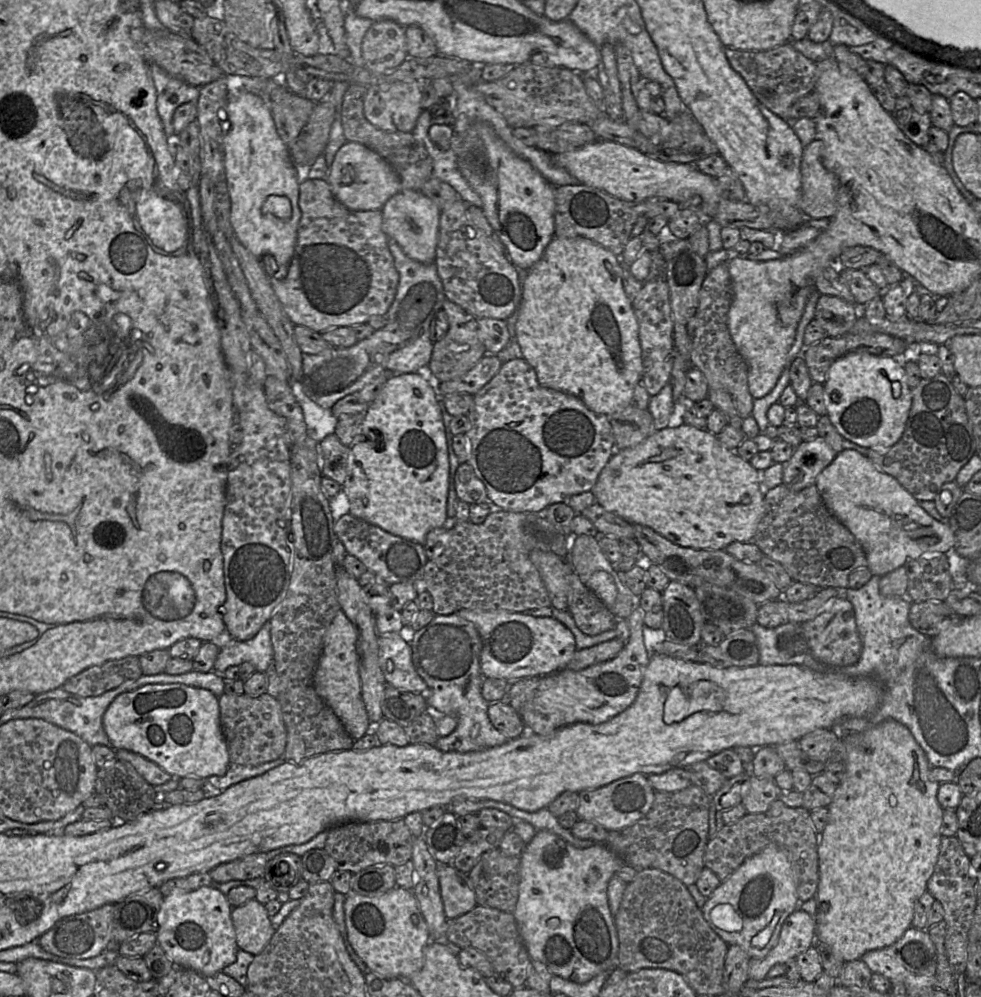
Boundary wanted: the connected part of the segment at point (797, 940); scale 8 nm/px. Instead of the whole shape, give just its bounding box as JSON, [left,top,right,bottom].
[749,907,816,980]

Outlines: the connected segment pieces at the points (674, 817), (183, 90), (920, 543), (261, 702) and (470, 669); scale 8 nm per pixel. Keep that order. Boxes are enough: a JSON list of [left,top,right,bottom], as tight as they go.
[[603,786,712,886],[149,64,200,141],[816,449,955,576],[219,692,287,766],[410,614,509,753]]

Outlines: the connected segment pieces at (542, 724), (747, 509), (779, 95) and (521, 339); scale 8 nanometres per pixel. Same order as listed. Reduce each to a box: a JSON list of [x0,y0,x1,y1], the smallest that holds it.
[[521,606,649,736],[591,423,765,550],[725,41,817,121],[516,236,643,416]]

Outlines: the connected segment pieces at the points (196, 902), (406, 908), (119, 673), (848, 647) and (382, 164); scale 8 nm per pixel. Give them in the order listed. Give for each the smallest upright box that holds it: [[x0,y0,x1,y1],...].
[[157,886,239,978],[344,886,432,980],[61,656,141,697],[801,597,862,667],[327,142,401,211]]

